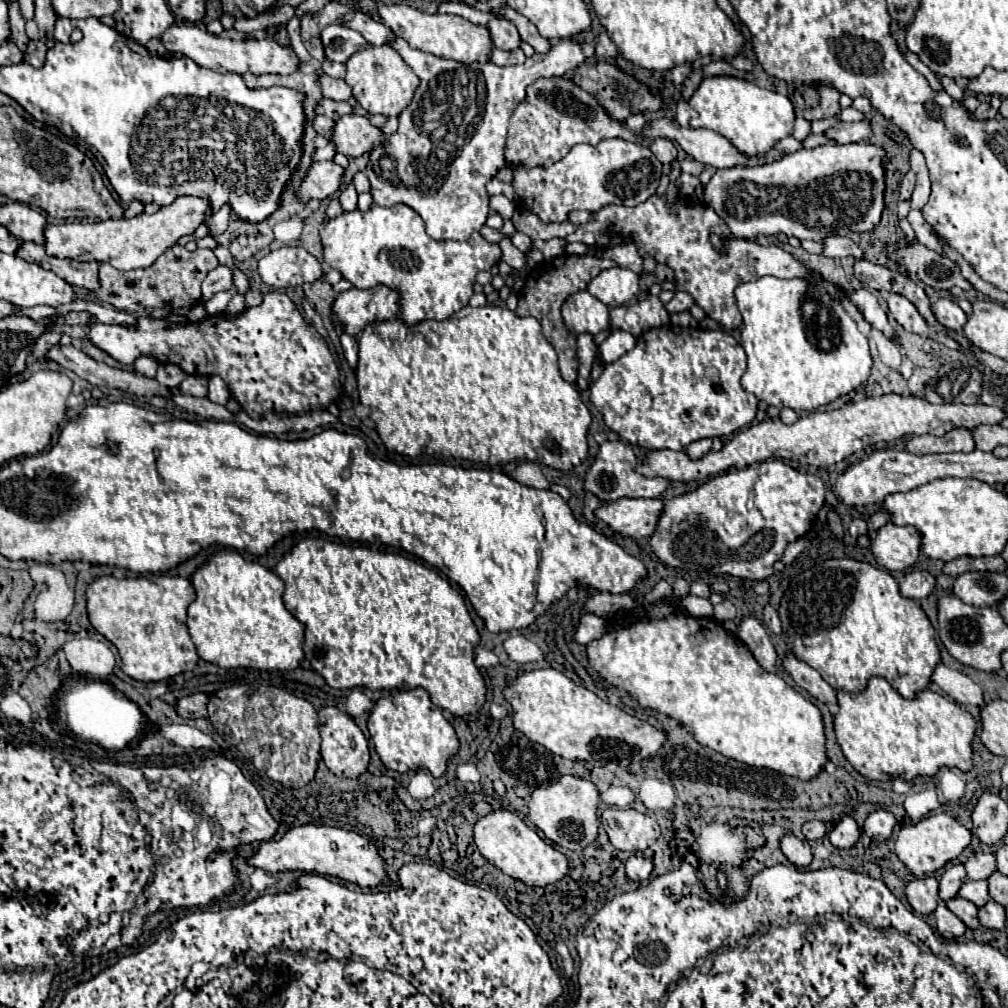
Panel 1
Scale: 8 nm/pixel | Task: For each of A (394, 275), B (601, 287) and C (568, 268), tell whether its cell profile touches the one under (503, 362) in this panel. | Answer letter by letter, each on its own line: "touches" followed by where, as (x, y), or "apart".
A: touches (430, 319)
B: apart
C: touches (547, 342)

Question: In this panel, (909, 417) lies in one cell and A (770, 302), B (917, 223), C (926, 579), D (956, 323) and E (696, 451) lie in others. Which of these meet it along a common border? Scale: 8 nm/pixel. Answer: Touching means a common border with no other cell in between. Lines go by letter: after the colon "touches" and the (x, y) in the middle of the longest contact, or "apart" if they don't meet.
A: touches (810, 411)
B: apart
C: apart
D: apart
E: touches (696, 458)

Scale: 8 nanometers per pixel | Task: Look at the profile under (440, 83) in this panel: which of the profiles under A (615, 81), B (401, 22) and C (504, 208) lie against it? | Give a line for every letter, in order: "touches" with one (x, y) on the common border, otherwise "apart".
A: touches (578, 66)
B: touches (438, 56)
C: touches (488, 203)

